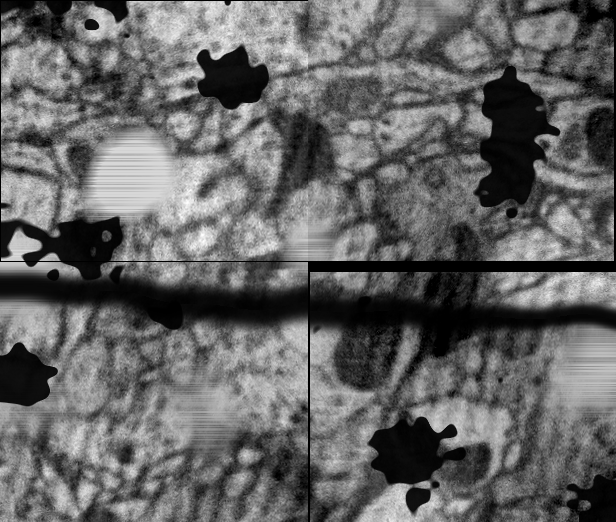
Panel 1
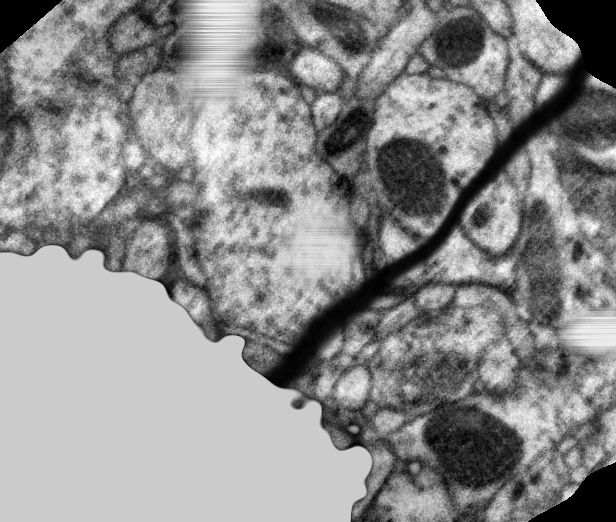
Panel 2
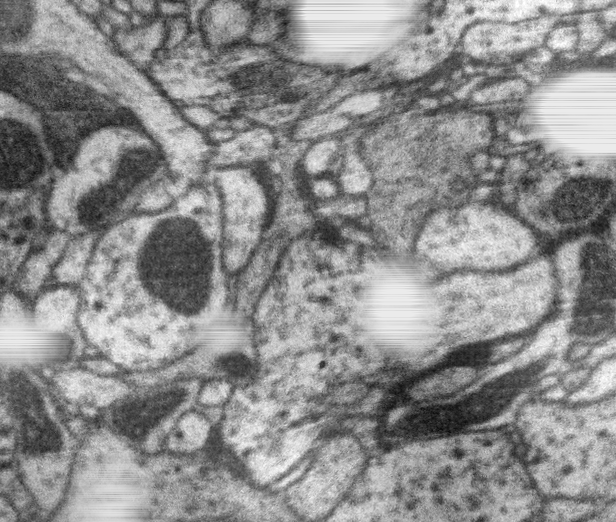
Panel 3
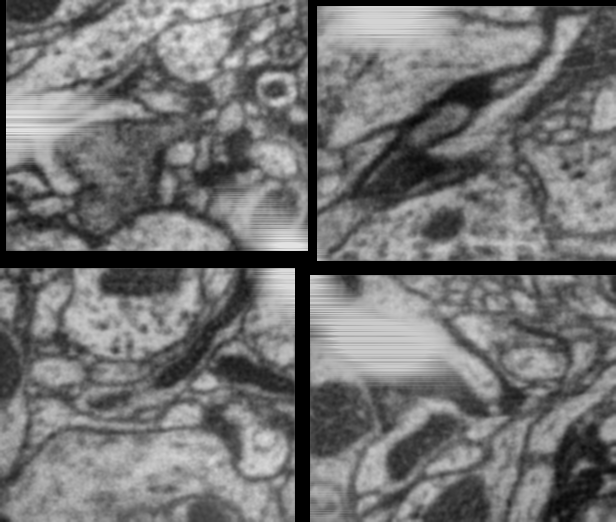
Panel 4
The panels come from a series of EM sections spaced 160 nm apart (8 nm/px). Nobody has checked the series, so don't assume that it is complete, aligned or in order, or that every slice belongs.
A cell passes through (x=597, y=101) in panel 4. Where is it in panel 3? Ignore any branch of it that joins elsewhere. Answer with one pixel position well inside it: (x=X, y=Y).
(x=612, y=375)

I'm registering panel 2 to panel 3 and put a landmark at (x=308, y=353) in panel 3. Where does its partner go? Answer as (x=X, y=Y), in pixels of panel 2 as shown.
(x=278, y=208)

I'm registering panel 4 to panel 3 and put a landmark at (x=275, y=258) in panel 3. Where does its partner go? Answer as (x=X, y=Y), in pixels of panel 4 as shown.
(x=564, y=516)

